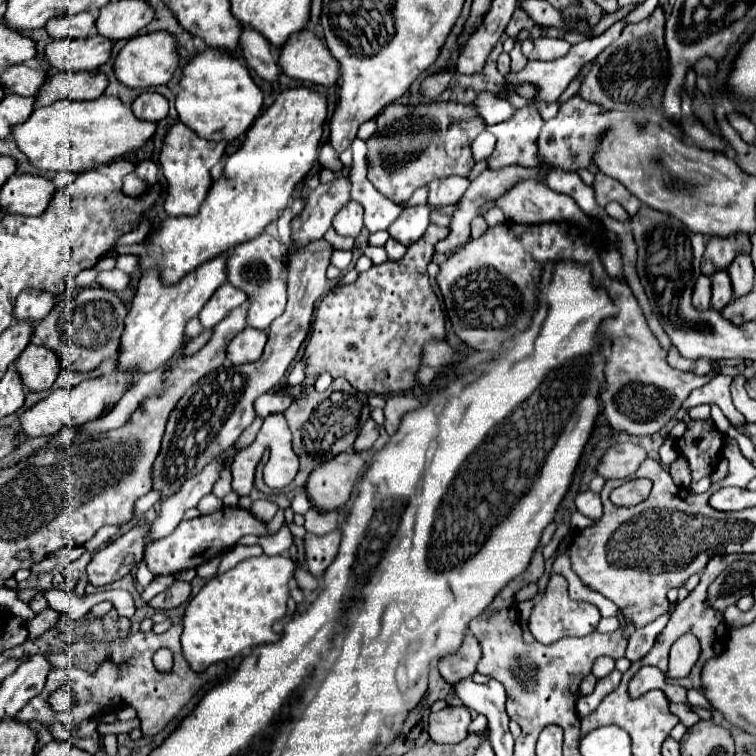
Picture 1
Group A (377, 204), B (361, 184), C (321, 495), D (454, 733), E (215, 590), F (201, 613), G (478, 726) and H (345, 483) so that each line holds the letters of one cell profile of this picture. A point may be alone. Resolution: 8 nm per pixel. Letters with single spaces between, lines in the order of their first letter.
A B
C H
D
E F
G

